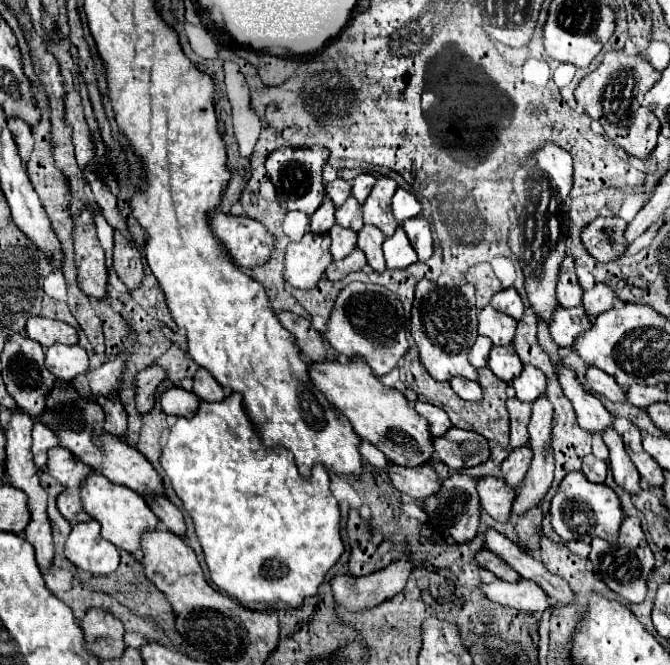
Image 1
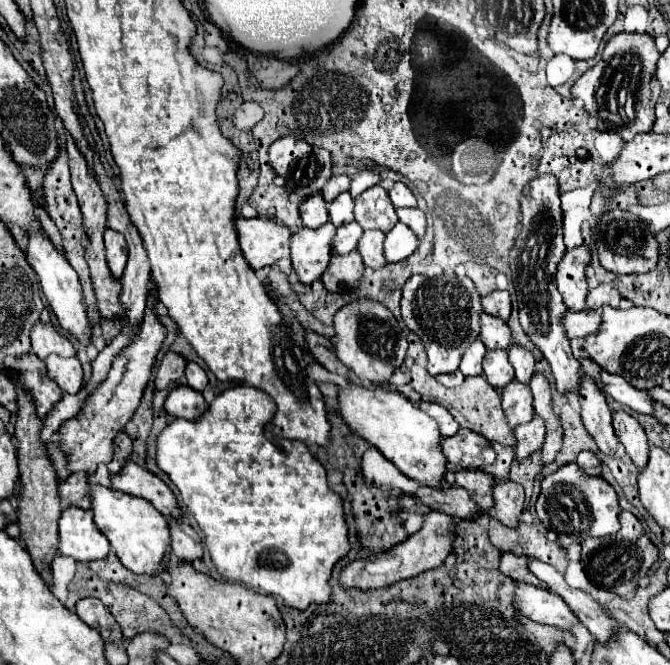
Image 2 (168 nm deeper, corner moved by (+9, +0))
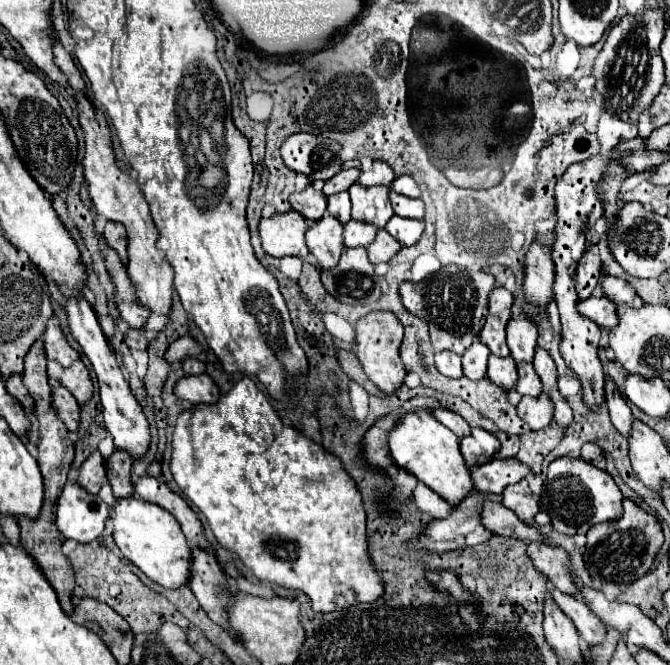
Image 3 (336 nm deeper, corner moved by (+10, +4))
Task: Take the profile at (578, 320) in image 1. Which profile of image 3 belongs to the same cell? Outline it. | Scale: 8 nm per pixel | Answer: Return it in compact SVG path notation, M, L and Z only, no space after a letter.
M590 297L578 303L578 313L598 323L602 329L610 329L616 325L616 305L602 297Z

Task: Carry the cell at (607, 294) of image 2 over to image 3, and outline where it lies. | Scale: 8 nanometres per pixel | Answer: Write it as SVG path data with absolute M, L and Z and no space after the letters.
M604 277L600 283L600 293L616 305L622 305L622 303L632 305L632 299L636 297L634 289L618 277Z

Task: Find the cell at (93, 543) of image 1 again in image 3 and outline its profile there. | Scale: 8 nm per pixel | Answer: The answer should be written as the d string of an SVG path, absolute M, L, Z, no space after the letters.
M66 483L56 507L56 527L64 539L92 543L100 539L106 519L108 505L98 495L82 491L76 483Z

